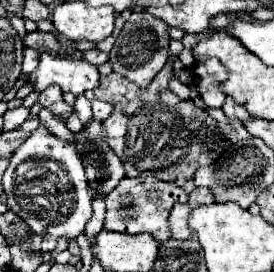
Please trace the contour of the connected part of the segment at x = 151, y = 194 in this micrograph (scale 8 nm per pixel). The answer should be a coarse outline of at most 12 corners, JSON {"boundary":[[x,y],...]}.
{"boundary":[[123,178],[105,198],[109,232],[171,238],[169,212],[187,202],[171,182]]}

